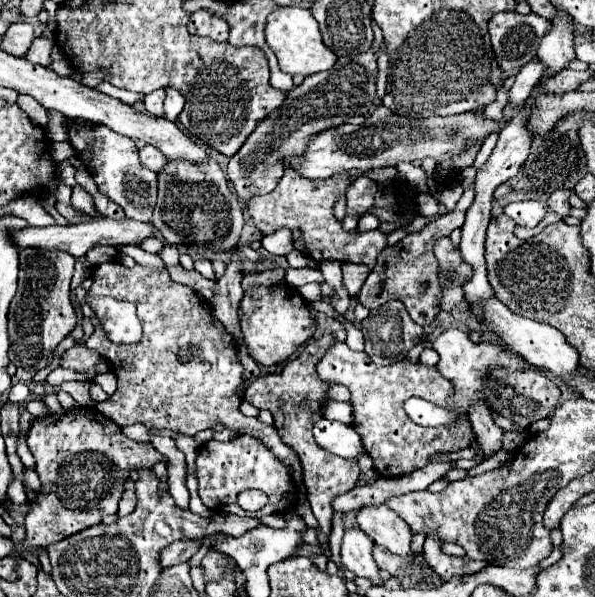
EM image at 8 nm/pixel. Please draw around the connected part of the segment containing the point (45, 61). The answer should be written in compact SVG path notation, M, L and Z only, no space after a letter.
M41 35L41 37L37 37L35 41L33 41L33 45L31 45L31 49L27 51L27 61L31 61L31 63L37 63L37 65L43 65L43 67L47 67L49 63L51 63L51 49L55 47L55 39L53 37L45 37L45 35Z

